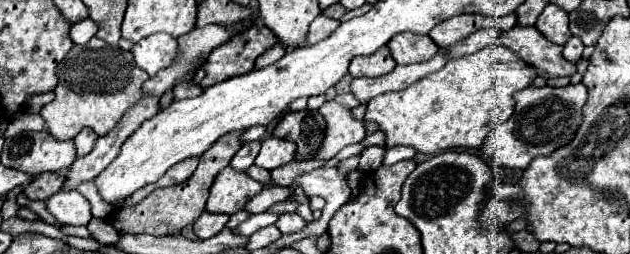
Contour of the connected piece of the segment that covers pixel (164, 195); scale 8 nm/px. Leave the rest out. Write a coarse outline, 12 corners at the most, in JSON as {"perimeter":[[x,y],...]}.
{"perimeter":[[227,133],[185,183],[115,211],[119,233],[175,235],[205,211],[215,175],[241,149]]}

